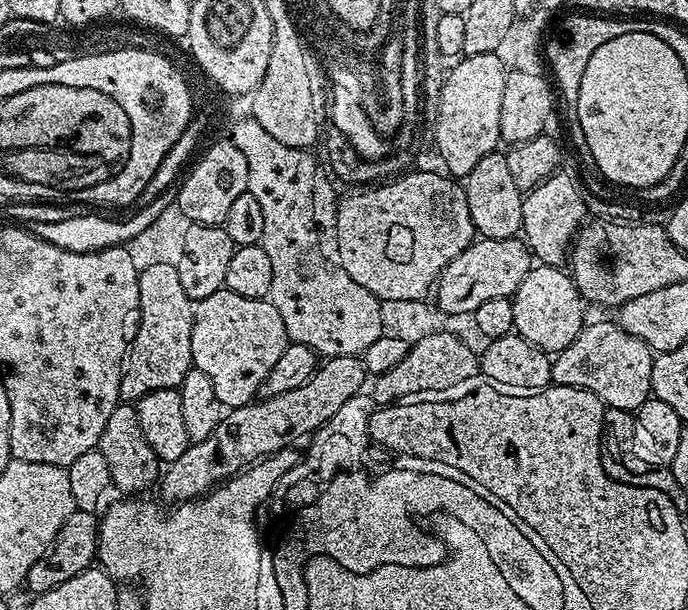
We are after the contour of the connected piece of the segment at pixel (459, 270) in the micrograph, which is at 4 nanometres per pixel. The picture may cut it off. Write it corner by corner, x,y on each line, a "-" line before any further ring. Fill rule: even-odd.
473,239
472,244
466,246
466,250
462,250
462,254
458,254
458,258
454,258
441,272
434,289
435,307
446,314
466,314
476,312
482,302
494,298
511,298
533,266
534,257
523,239

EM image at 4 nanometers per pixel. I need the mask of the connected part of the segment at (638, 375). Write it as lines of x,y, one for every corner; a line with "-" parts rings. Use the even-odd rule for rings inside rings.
596,320
585,323
584,329
566,346
566,350
555,353
552,360
552,384
574,386
582,390
590,390
600,401
609,408
626,410
635,413
652,396
652,362
654,353
642,338
634,338
634,334
626,334
618,322
612,324
608,320

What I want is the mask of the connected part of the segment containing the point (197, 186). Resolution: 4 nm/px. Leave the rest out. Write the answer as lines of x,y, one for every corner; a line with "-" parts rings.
223,138
212,144
200,156
200,161
188,172
188,177
180,184
180,193
174,196
174,204
185,216
185,221
193,224
223,225
226,214
230,214
230,206
238,194
247,192
247,166
242,151

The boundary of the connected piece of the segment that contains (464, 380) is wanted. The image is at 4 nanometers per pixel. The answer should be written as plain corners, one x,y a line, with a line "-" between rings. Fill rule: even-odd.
435,332
415,341
398,366
390,366
386,374
375,377
371,384
370,395
380,406
414,400
450,402
481,387
480,357
454,334

